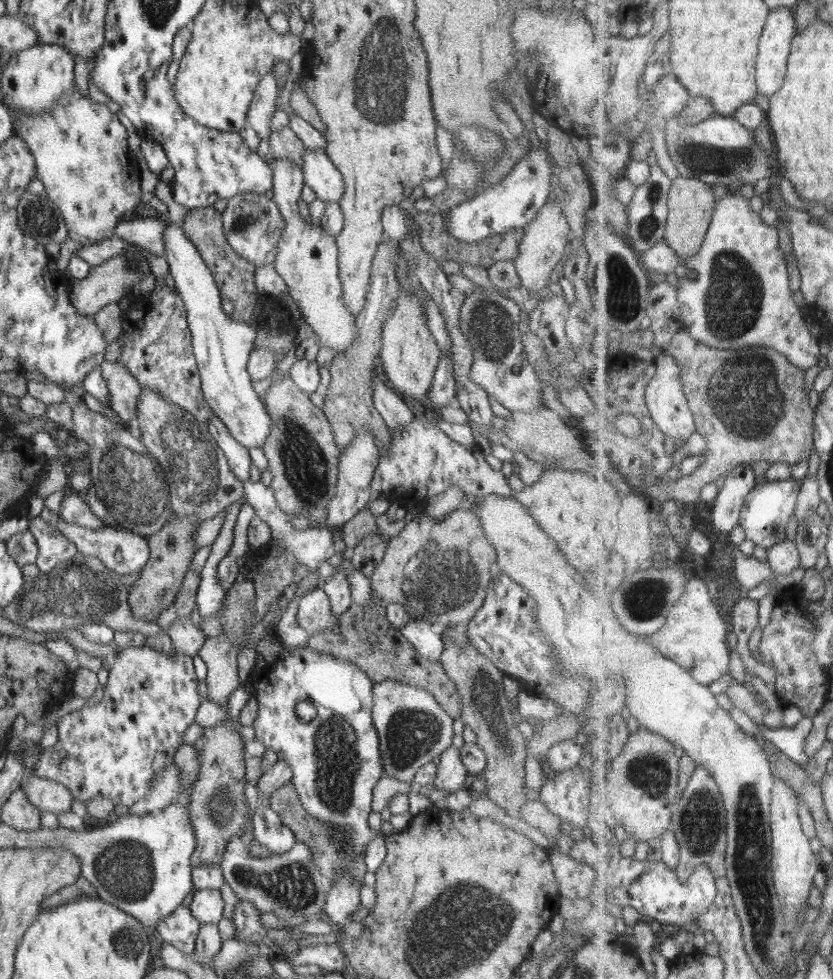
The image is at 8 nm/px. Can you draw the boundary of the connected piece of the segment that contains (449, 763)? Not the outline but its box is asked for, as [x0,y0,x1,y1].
[433,745,468,793]

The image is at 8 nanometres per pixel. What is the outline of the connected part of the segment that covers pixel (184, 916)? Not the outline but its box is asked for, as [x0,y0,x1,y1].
[155,905,200,956]

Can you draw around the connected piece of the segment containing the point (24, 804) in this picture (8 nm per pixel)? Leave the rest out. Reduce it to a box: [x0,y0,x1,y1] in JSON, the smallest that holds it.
[1,788,41,831]

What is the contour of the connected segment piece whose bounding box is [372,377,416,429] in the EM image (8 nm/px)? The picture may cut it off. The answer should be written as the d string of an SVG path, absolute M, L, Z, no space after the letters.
M377 377L372 379L372 385L374 385L374 395L372 395L374 407L389 429L402 428L416 418L398 392L387 388Z

